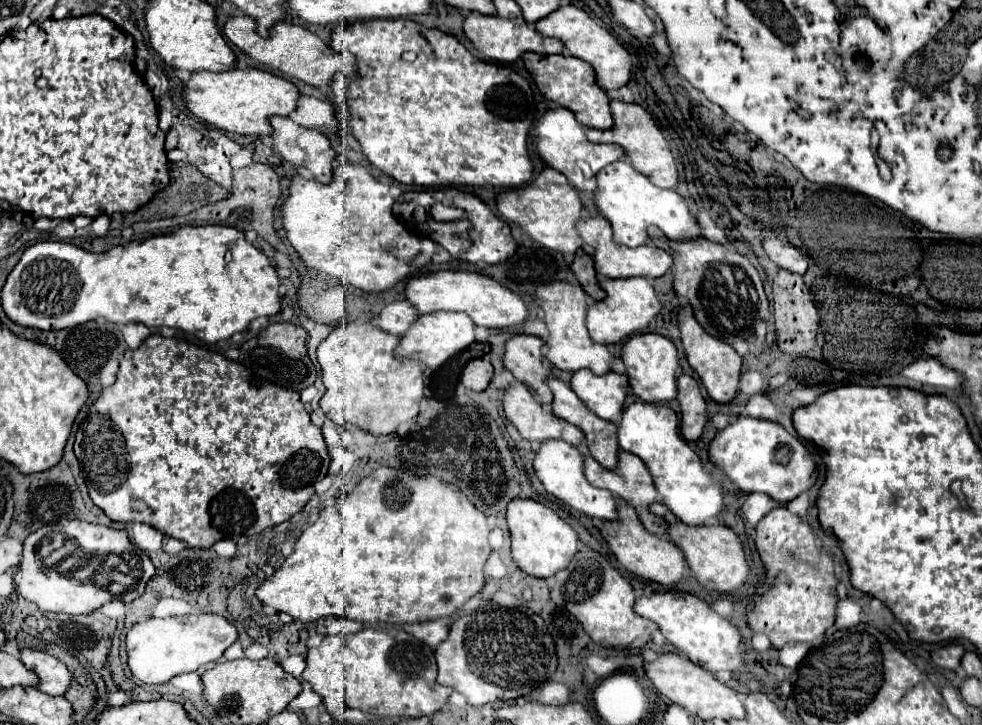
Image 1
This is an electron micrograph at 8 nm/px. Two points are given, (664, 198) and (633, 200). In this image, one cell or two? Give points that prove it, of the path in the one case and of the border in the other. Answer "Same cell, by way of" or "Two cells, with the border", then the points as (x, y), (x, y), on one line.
Same cell, by way of (649, 203)

